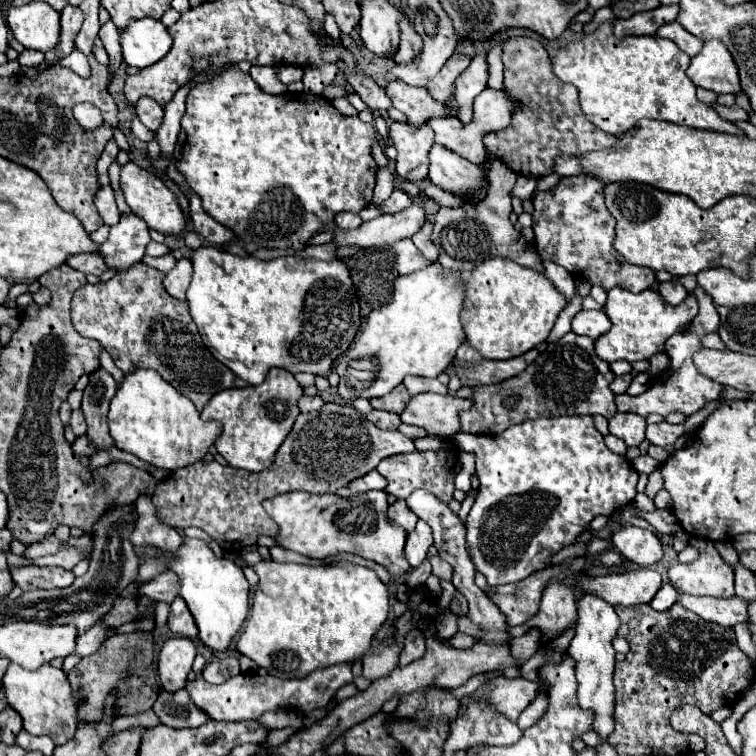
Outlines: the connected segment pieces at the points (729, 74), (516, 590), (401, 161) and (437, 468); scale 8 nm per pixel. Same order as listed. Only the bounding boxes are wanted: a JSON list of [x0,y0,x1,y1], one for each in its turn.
[[688,40,740,94],[490,566,564,626],[390,122,434,182],[376,442,456,504]]

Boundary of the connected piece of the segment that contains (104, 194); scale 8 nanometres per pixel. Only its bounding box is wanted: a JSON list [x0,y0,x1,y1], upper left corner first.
[94,186,120,226]

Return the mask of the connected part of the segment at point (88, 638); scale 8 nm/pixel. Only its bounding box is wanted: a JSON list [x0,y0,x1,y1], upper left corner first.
[74,620,108,658]

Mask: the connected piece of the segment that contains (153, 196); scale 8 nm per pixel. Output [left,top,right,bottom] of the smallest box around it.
[120,162,186,234]

